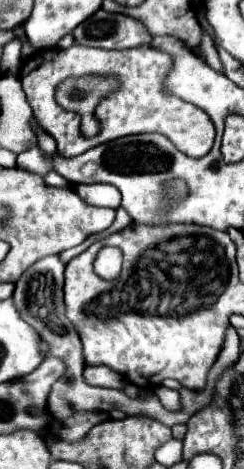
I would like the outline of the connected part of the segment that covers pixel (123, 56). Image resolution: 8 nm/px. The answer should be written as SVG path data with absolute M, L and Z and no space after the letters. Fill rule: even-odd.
M71 46L67 50L37 50L27 58L19 70L19 80L27 94L27 102L33 108L33 116L39 124L57 140L57 150L63 156L79 156L89 148L141 132L157 132L171 136L169 140L187 156L203 156L211 150L215 138L215 126L206 112L179 98L163 94L163 78L167 76L167 54L153 48L131 48L131 50L103 50ZM81 74L115 74L119 78L119 90L99 102L95 116L103 122L103 130L95 138L81 136L79 124L81 116L75 112L65 112L55 102L55 88L69 76Z

